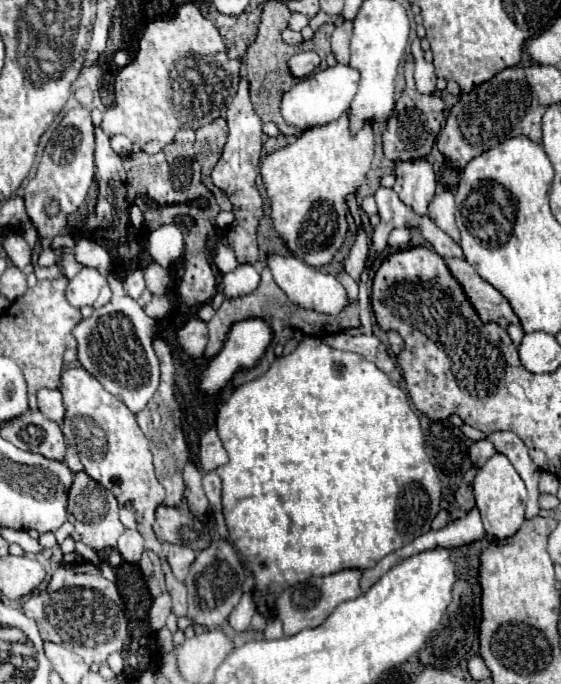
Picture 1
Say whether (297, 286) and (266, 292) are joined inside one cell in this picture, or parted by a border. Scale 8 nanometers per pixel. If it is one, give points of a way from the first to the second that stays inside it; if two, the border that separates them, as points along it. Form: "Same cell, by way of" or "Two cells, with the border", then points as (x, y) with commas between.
Two cells, with the border (265, 263), (267, 267), (270, 267), (276, 284), (280, 286), (294, 304), (302, 308), (313, 310), (318, 314), (337, 316), (348, 307), (349, 301)

